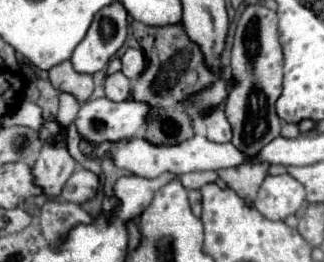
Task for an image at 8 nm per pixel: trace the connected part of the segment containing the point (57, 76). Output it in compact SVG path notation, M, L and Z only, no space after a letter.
M69 61L59 63L49 71L51 85L61 93L71 93L81 105L91 97L93 93L93 79L91 75L77 73Z

